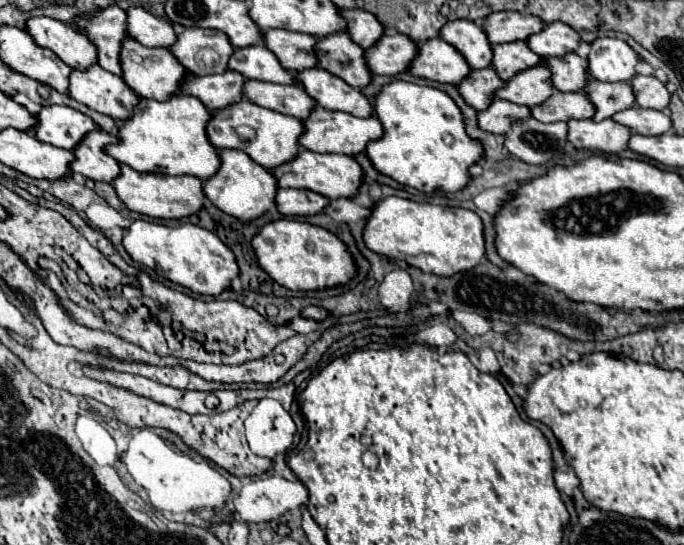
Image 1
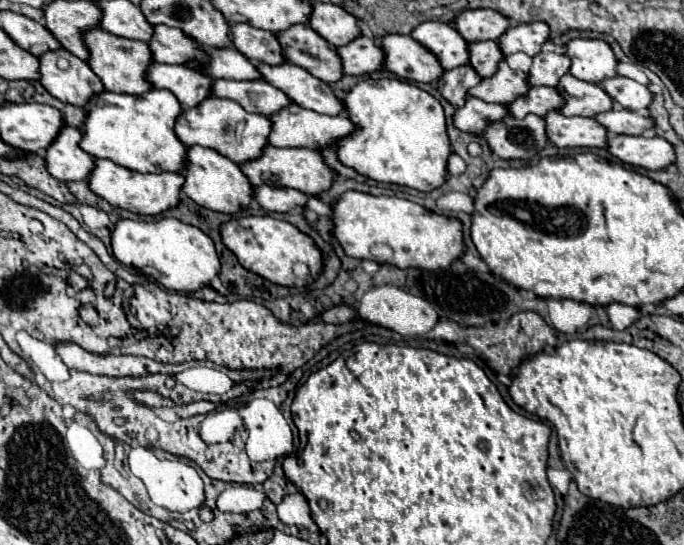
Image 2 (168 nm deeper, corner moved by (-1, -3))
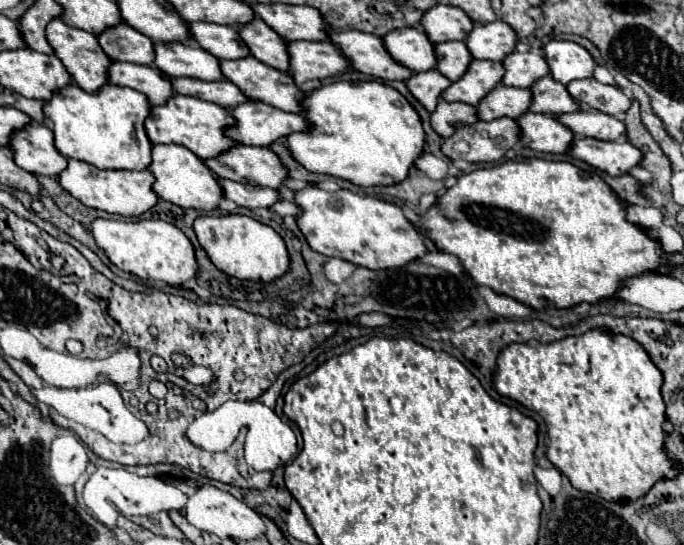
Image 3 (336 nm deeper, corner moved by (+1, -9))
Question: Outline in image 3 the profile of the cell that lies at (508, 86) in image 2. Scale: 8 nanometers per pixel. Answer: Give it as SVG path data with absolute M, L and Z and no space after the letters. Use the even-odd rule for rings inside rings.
M472 60L468 72L456 82L452 82L444 92L442 100L446 102L466 102L476 106L482 96L486 96L496 84L500 84L504 68L500 62L490 60Z

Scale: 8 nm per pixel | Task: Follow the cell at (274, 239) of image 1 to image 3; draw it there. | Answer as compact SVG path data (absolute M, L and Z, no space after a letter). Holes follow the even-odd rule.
M226 214L226 216L198 216L192 224L200 246L206 250L208 258L220 272L240 278L240 280L256 280L256 282L272 282L274 278L288 272L290 258L284 246L284 240L266 224L242 216L242 214Z

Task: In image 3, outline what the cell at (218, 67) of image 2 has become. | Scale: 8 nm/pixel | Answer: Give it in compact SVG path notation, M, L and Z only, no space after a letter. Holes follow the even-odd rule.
M154 42L154 66L174 78L224 80L218 58L194 42Z

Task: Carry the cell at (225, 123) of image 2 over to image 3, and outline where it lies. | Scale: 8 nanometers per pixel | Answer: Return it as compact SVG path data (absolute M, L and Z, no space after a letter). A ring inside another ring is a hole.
M170 96L162 106L152 106L148 120L144 120L144 130L152 144L180 144L192 150L198 158L214 158L226 152L236 142L224 134L224 128L234 124L234 118L226 108L218 104L196 100L192 96Z

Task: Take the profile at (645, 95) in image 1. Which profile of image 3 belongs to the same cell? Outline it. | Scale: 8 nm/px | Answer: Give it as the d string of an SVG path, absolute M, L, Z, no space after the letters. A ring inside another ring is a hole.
M594 78L572 80L566 84L566 88L574 100L580 100L580 104L590 106L604 114L616 116L630 108L630 98L624 96L622 90L618 90L616 86L600 84Z

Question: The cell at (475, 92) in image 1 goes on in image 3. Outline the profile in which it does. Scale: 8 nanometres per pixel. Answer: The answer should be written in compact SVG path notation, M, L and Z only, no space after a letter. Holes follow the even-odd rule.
M428 70L428 72L418 72L414 76L410 76L406 80L406 86L410 90L410 94L428 110L432 112L440 100L440 94L444 88L448 88L452 82L448 78L444 78L442 74L438 74L436 70Z

